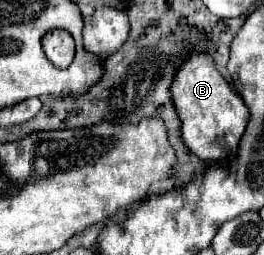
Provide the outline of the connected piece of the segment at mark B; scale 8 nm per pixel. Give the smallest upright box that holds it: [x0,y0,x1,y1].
[170,49,248,163]

